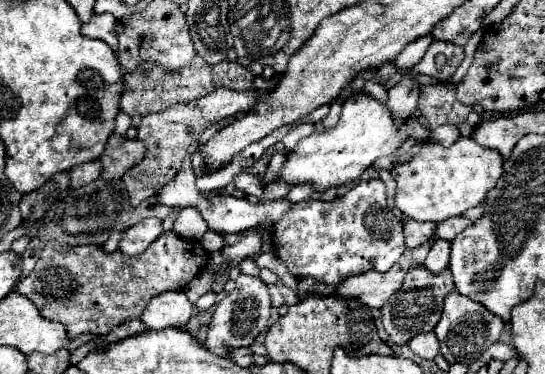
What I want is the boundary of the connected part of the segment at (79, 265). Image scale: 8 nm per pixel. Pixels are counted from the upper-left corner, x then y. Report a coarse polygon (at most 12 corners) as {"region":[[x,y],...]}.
{"region":[[164,231],[130,257],[48,241],[18,283],[70,339],[110,333],[208,261]]}

